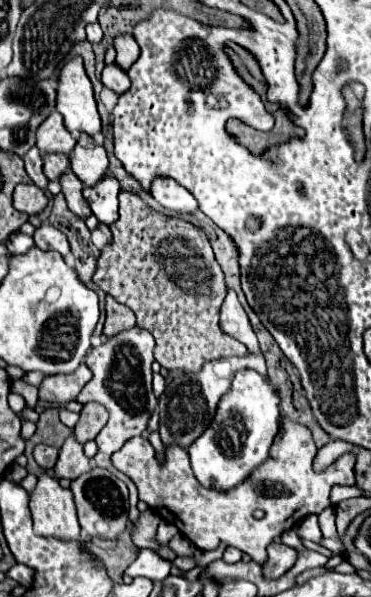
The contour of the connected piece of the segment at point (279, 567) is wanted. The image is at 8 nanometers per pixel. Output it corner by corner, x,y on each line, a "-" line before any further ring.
271,543
267,547
267,561
261,567
269,579
279,579
295,561
297,561
295,549
287,547
283,543

